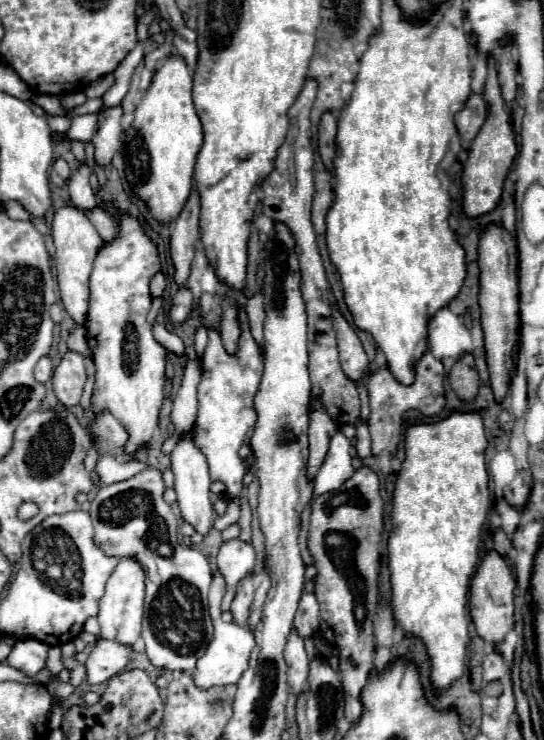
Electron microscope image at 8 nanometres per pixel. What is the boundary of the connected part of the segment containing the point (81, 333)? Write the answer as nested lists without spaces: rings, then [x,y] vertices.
[[[76,326],[68,332],[68,338],[66,338],[66,344],[70,350],[74,352],[80,352],[84,356],[90,356],[90,348],[86,344],[86,330],[82,326]]]

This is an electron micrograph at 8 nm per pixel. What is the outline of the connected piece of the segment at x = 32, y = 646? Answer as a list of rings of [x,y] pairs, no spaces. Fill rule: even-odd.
[[[24,638],[18,640],[12,648],[10,656],[6,658],[6,664],[20,670],[26,676],[36,676],[46,662],[48,646],[36,638]]]

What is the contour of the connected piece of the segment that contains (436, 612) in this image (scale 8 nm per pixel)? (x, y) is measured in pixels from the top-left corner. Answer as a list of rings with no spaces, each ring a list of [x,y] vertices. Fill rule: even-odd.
[[[454,410],[442,422],[414,424],[406,430],[406,458],[396,478],[392,496],[392,534],[388,538],[388,566],[392,582],[392,610],[404,632],[420,636],[432,658],[432,684],[446,690],[464,674],[464,654],[468,644],[468,586],[478,564],[480,530],[490,508],[488,470],[484,452],[488,440],[482,418],[476,410]]]

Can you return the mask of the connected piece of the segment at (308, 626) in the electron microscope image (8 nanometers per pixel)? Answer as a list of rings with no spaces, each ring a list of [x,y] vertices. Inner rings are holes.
[[[308,566],[306,568],[306,584],[304,584],[304,594],[294,618],[294,628],[302,638],[312,636],[318,630],[320,624],[320,608],[314,596],[314,578],[316,578],[316,568]]]

